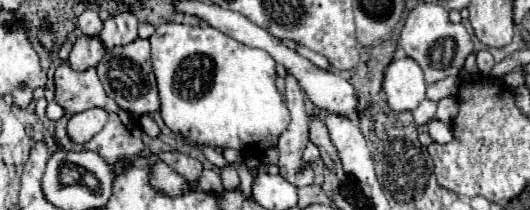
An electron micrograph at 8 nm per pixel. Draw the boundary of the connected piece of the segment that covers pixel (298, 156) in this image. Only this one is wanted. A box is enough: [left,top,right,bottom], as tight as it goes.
[278,75,314,187]

